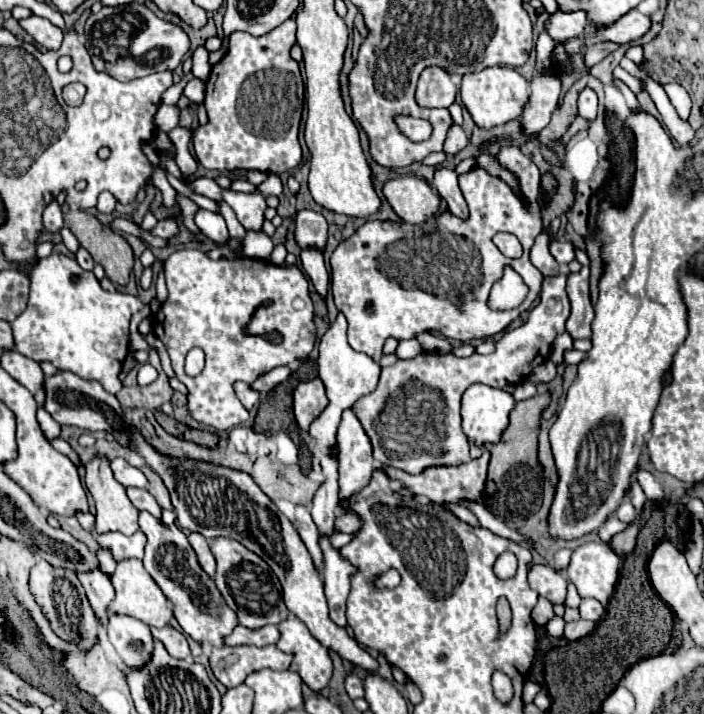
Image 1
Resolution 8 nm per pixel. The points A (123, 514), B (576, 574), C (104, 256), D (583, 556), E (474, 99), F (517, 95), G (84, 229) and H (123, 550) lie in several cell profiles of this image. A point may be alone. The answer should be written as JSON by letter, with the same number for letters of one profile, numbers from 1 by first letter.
{"A":1,"B":2,"C":3,"D":2,"E":4,"F":4,"G":3,"H":5}

